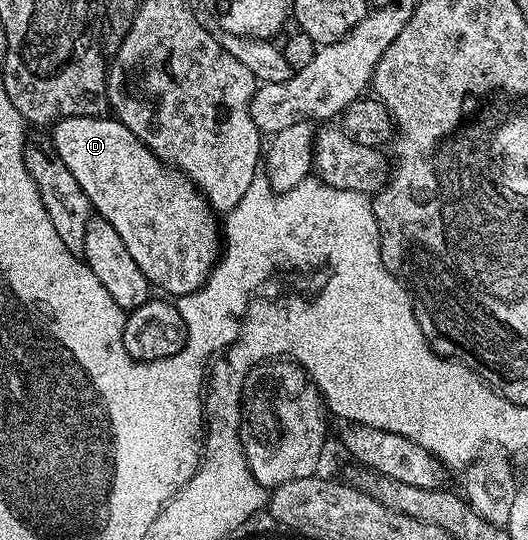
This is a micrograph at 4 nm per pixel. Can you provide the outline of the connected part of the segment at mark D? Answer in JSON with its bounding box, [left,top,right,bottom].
[52,115,220,297]

